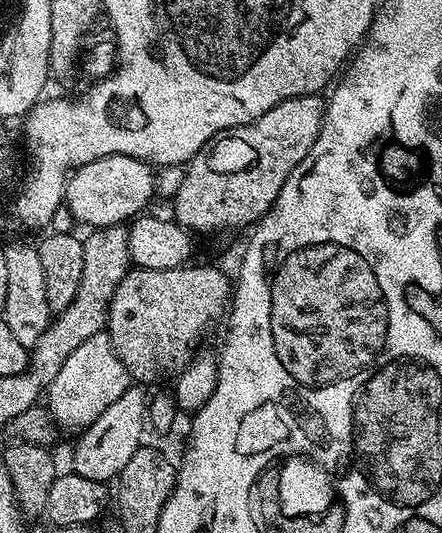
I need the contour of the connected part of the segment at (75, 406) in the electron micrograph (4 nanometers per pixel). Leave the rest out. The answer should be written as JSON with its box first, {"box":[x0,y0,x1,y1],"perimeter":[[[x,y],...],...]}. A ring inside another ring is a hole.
{"box":[46,332,130,432],"perimeter":[[[101,332],[90,336],[86,344],[78,344],[78,348],[70,352],[66,364],[62,364],[58,376],[54,376],[48,385],[46,405],[61,431],[79,432],[102,416],[102,412],[106,412],[106,408],[110,408],[110,404],[114,404],[114,400],[126,392],[128,385],[130,379],[127,368],[122,360],[118,360],[107,333]]]}

